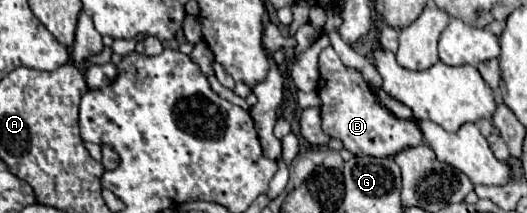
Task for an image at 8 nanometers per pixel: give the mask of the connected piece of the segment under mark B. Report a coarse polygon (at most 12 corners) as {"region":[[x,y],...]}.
{"region":[[329,45],[319,55],[323,131],[357,157],[417,147],[415,121],[381,107]]}

